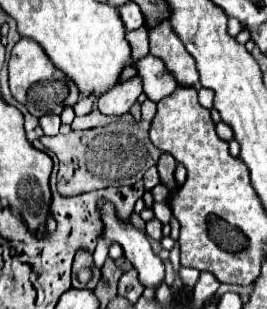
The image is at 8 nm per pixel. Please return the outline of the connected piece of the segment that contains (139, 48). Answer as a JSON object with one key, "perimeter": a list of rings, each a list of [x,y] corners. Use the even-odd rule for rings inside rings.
{"perimeter":[[[144,25],[139,29],[127,32],[125,37],[130,43],[133,61],[142,59],[149,54],[148,29]]]}

